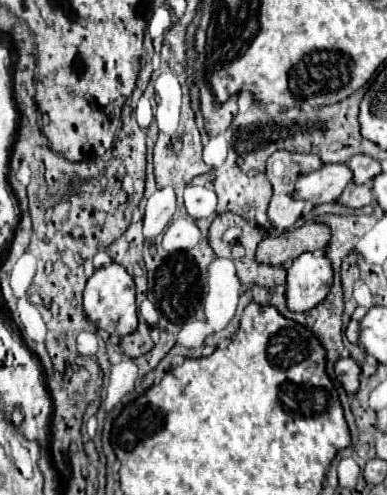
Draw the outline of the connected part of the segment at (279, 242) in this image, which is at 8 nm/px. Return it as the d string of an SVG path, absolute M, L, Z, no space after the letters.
M305 222L297 230L287 230L281 232L279 236L267 236L265 240L261 240L257 248L257 260L281 266L295 260L301 252L325 250L329 240L331 232L327 224Z

